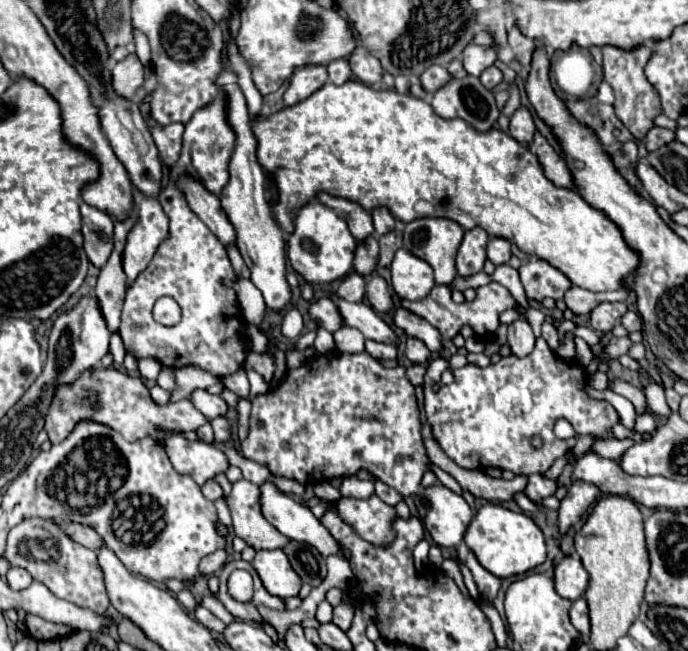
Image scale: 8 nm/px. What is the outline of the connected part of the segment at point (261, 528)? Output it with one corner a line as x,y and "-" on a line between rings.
249,480
233,484
231,494
227,496
227,506
233,516
233,530
247,542
247,546
255,550
285,548
289,544
289,538
265,520
261,514
259,496
259,484
253,484

